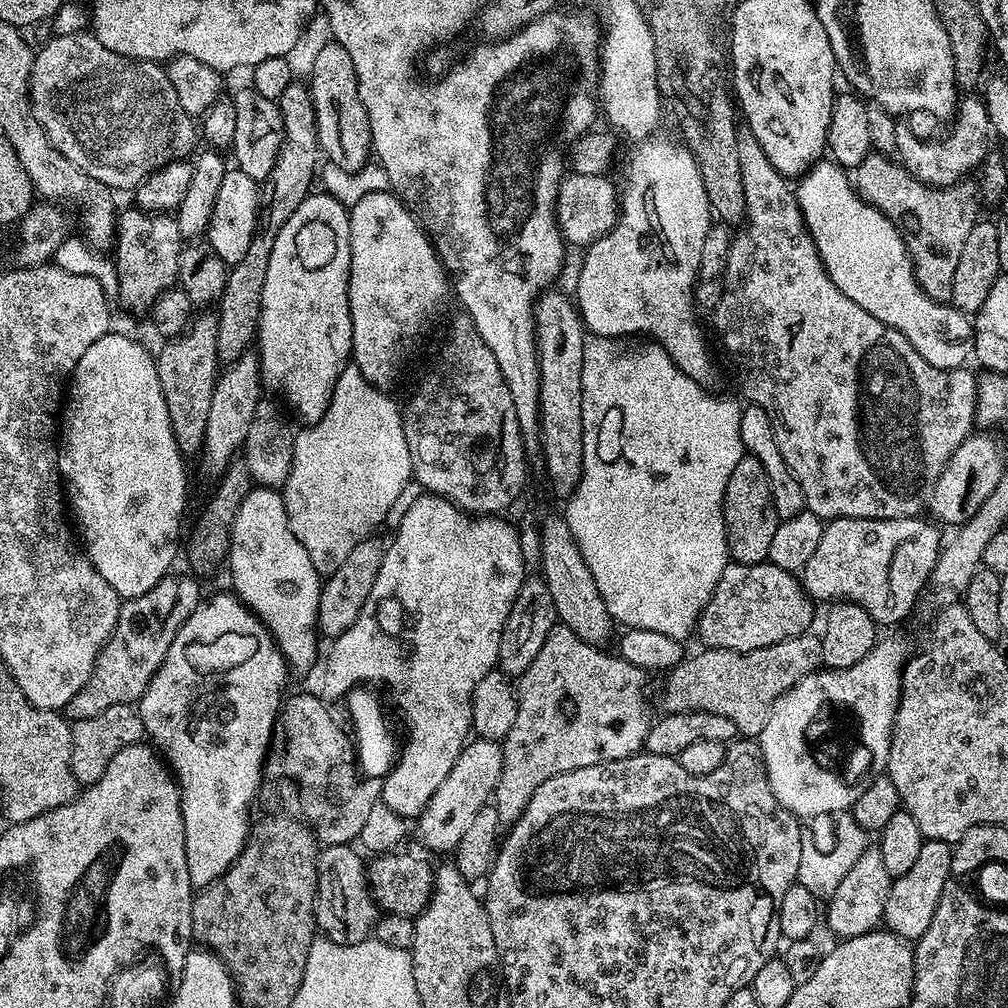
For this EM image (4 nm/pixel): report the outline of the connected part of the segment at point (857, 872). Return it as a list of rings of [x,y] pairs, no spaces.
[[[868,846],[854,862],[838,888],[831,896],[827,897],[828,904],[828,928],[836,935],[836,938],[847,938],[877,931],[881,927],[886,910],[886,898],[890,894],[890,886],[893,876],[886,870],[882,863],[882,854],[879,847]]]

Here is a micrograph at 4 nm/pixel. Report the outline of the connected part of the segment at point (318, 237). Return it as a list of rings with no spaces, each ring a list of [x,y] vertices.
[[[318,192],[310,194],[302,202],[302,206],[298,206],[298,210],[294,210],[294,214],[290,214],[290,218],[286,218],[286,226],[282,226],[282,230],[278,230],[278,238],[274,238],[274,250],[270,253],[270,267],[266,269],[266,286],[262,290],[262,314],[260,315],[258,329],[258,355],[263,387],[267,391],[269,388],[270,391],[277,392],[277,394],[272,394],[279,397],[285,405],[288,403],[304,419],[305,425],[315,424],[317,420],[322,418],[322,414],[326,414],[334,386],[338,382],[342,370],[350,363],[352,358],[352,323],[350,322],[350,306],[348,305],[348,279],[350,278],[349,209],[346,204],[344,208],[342,201],[335,200],[334,197],[327,196],[324,192]]]

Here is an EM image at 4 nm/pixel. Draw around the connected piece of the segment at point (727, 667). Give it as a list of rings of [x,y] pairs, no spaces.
[[[811,631],[804,632],[801,636],[794,638],[786,638],[782,642],[774,642],[770,646],[762,646],[758,650],[750,650],[749,652],[731,652],[729,648],[704,648],[700,650],[697,656],[689,655],[680,661],[675,668],[667,673],[668,681],[664,684],[664,693],[661,694],[660,700],[664,703],[662,706],[664,712],[709,712],[710,714],[722,714],[722,718],[730,718],[730,722],[734,722],[737,733],[744,738],[759,737],[760,731],[766,726],[766,718],[770,718],[770,710],[774,706],[774,702],[778,702],[778,698],[782,698],[782,694],[786,694],[786,690],[790,690],[798,682],[802,682],[802,678],[806,678],[810,673],[817,671],[821,667],[820,655],[822,654],[822,646],[820,645],[820,636]]]

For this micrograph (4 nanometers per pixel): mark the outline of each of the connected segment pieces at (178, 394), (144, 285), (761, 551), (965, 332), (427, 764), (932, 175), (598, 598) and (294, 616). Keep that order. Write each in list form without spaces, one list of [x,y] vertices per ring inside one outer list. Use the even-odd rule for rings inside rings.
[[[204,310],[201,314],[193,315],[189,325],[178,336],[171,337],[168,344],[159,353],[155,353],[156,373],[162,386],[162,398],[166,398],[166,414],[170,416],[170,426],[174,432],[174,442],[180,447],[181,453],[199,453],[204,446],[206,434],[206,418],[210,418],[210,398],[214,398],[214,386],[222,361],[218,358],[218,318],[216,312]]]
[[[129,206],[116,218],[114,261],[118,276],[118,300],[132,312],[147,313],[163,292],[177,283],[182,241],[172,214],[153,214]]]
[[[744,455],[730,473],[724,495],[724,525],[728,539],[728,555],[738,564],[763,564],[770,554],[770,541],[778,530],[781,518],[774,510],[770,478],[758,458]]]
[[[817,162],[799,177],[795,185],[796,201],[800,203],[800,213],[804,215],[804,225],[809,232],[818,234],[818,247],[822,262],[828,268],[830,278],[846,298],[858,302],[866,314],[874,314],[878,322],[897,328],[904,337],[918,350],[926,362],[935,368],[963,368],[974,352],[974,324],[965,313],[959,312],[948,302],[931,300],[916,281],[916,270],[904,245],[900,232],[874,206],[867,204],[856,193],[855,187],[849,186],[850,176],[845,169],[835,162]]]
[[[421,494],[415,502],[402,515],[400,524],[395,525],[396,537],[392,545],[384,548],[384,561],[378,566],[378,578],[374,578],[374,590],[370,590],[370,598],[366,598],[366,606],[362,606],[362,614],[358,614],[358,622],[350,626],[338,637],[331,641],[332,649],[328,652],[328,665],[324,668],[324,692],[325,697],[339,696],[344,698],[348,692],[357,686],[375,686],[385,684],[392,691],[392,700],[400,707],[404,715],[404,724],[408,727],[408,741],[402,744],[398,752],[398,759],[382,780],[382,802],[394,810],[394,814],[405,818],[419,817],[420,813],[434,798],[434,790],[446,782],[446,774],[454,770],[454,762],[458,762],[458,754],[464,749],[464,745],[470,739],[472,732],[472,695],[474,686],[486,678],[486,674],[493,671],[498,664],[498,646],[500,635],[506,626],[506,618],[510,614],[512,604],[516,601],[518,590],[524,584],[524,548],[520,545],[520,536],[515,523],[501,518],[496,514],[469,514],[460,511],[449,500],[431,494]]]
[[[979,95],[968,96],[965,100],[963,97],[959,101],[951,124],[952,129],[941,140],[923,140],[904,126],[897,127],[896,130],[895,159],[911,176],[918,178],[918,182],[931,188],[948,188],[952,184],[961,183],[965,178],[971,177],[968,175],[972,171],[975,173],[990,155],[988,147],[994,141],[994,133],[990,116]]]
[[[563,515],[548,516],[540,524],[540,568],[542,579],[550,590],[550,598],[554,598],[554,610],[556,619],[561,624],[565,624],[578,638],[582,638],[588,644],[597,646],[607,645],[607,640],[612,636],[614,621],[608,613],[606,602],[602,602],[602,594],[598,594],[598,582],[594,582],[594,574],[590,574],[590,566],[586,566],[586,558],[578,550],[574,542],[574,534],[570,534],[570,526]]]
[[[254,486],[246,498],[242,498],[242,504],[232,519],[227,568],[232,575],[231,591],[264,623],[264,628],[272,635],[272,641],[283,654],[289,669],[310,671],[316,664],[316,655],[319,654],[322,643],[318,622],[322,576],[317,572],[314,562],[310,562],[306,546],[294,538],[294,530],[290,530],[290,522],[286,518],[283,495],[277,489]]]

